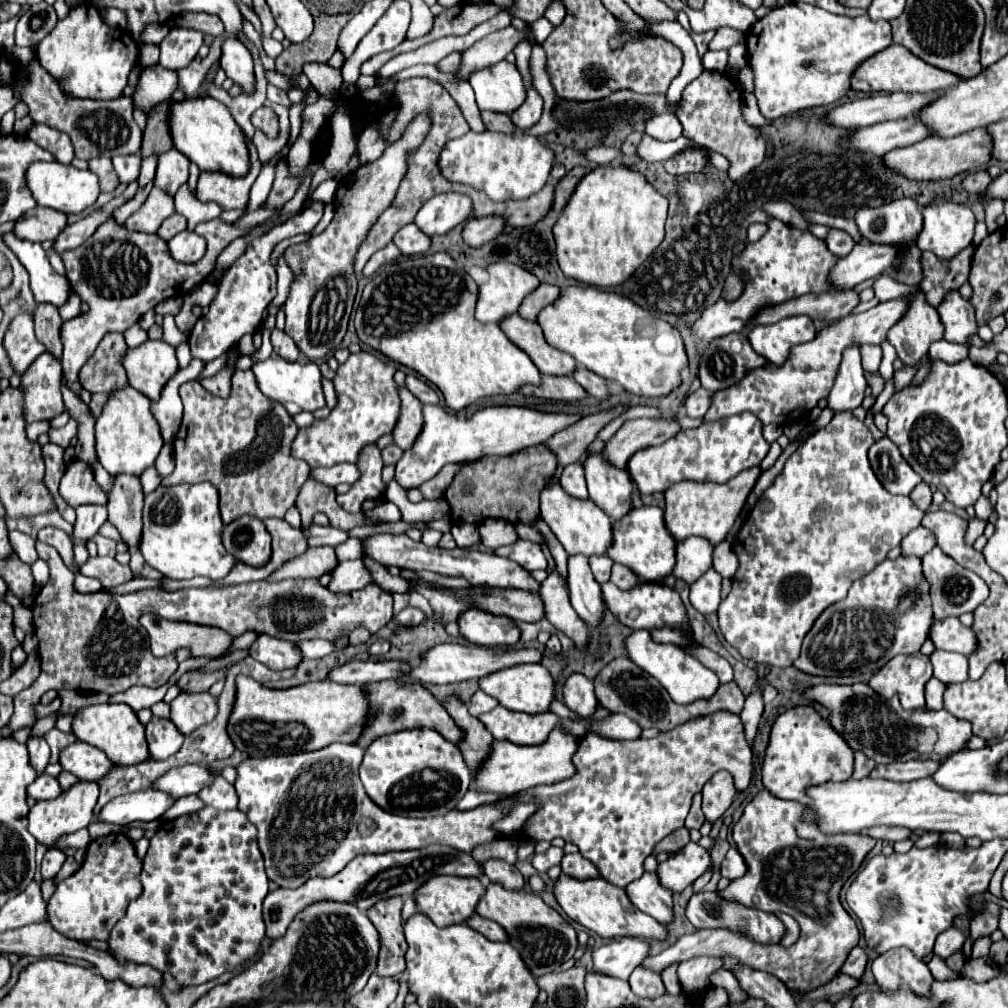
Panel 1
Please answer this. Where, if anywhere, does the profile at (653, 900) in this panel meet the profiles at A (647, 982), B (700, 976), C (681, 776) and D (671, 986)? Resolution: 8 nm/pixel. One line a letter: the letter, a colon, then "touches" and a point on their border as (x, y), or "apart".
A: apart
B: apart
C: touches (635, 879)
D: apart

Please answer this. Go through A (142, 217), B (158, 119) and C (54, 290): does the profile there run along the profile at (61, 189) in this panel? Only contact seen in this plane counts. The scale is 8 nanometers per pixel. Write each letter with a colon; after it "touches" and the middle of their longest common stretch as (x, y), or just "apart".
A: apart
B: apart
C: apart

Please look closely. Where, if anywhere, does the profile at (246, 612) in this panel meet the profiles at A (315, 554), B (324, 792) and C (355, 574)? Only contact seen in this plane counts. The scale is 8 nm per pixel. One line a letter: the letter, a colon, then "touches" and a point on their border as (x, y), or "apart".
A: touches (292, 577)
B: apart
C: touches (350, 590)

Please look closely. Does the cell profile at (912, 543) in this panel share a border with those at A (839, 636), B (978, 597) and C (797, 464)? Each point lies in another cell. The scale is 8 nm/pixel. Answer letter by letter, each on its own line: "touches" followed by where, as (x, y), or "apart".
A: touches (912, 554)
B: touches (929, 551)
C: touches (907, 534)

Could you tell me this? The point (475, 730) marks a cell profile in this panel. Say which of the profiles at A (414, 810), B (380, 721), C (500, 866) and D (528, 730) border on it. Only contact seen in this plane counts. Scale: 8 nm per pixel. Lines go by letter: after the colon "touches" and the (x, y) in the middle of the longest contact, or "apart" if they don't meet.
A: touches (464, 760)
B: touches (454, 721)
C: apart
D: touches (486, 728)

